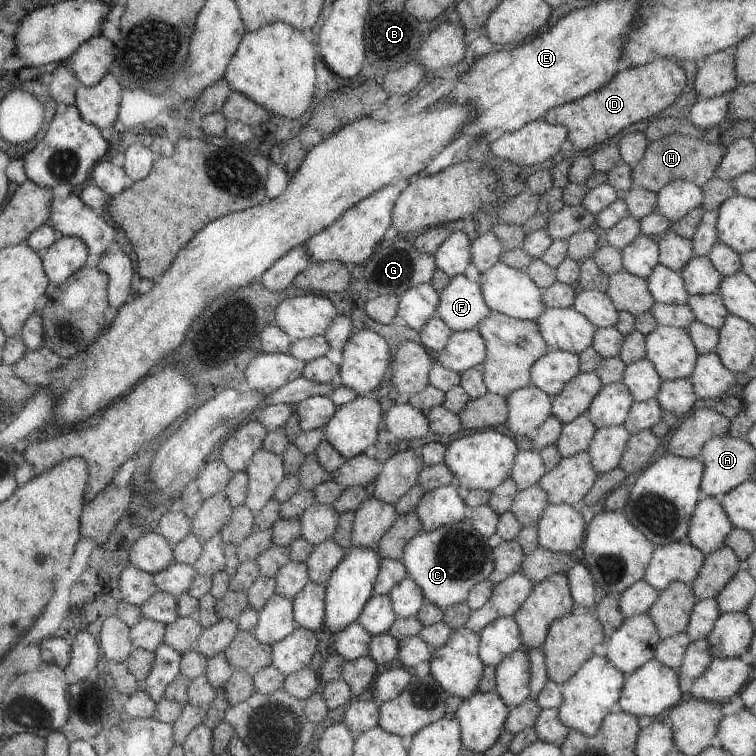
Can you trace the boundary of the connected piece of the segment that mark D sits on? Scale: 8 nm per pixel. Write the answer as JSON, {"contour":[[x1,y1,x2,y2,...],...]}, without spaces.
{"contour":[[661,57,636,67,621,67,597,90,587,93,571,102,551,107,543,116,550,125,563,125,567,129,566,141,573,151,587,152,591,146,606,142,607,138,617,134,626,126,639,120,657,116,669,106,683,88,685,74,678,61]]}

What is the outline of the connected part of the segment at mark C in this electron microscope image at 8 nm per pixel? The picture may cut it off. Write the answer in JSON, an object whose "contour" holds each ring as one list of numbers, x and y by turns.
{"contour":[[463,518,456,523,440,526,432,531,423,531,412,536,403,547,400,561,406,576,420,589,425,601,440,609,463,603,469,589,493,570,491,548,486,538]]}

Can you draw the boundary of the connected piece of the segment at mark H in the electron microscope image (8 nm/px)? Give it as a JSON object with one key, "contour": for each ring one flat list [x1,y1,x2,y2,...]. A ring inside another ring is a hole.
{"contour":[[670,134,648,141,642,157,632,165,631,184,656,193,668,182,683,179,697,186,701,186,712,177,713,169,717,166,721,155,725,152,724,146,705,142,702,138,696,139,687,135]]}

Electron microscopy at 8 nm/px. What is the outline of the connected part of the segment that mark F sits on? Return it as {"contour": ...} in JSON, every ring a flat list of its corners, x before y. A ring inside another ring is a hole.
{"contour":[[457,275,438,292,434,316,440,318,450,331,468,331,491,311,485,306,478,282]]}

